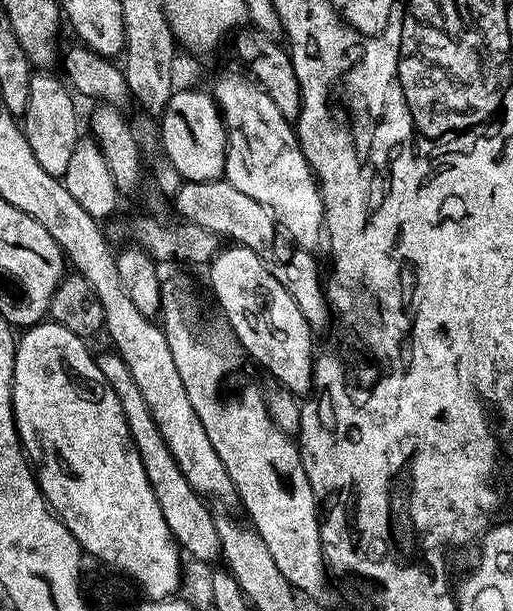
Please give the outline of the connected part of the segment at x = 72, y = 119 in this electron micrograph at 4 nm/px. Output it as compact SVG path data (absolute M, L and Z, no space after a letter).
M48 70L33 71L30 78L30 102L22 117L22 127L26 142L30 142L30 150L34 150L34 158L38 158L42 170L46 170L46 174L51 176L63 178L70 162L70 154L80 141L82 129L76 121L77 101L69 85L59 75L56 77L52 74Z

